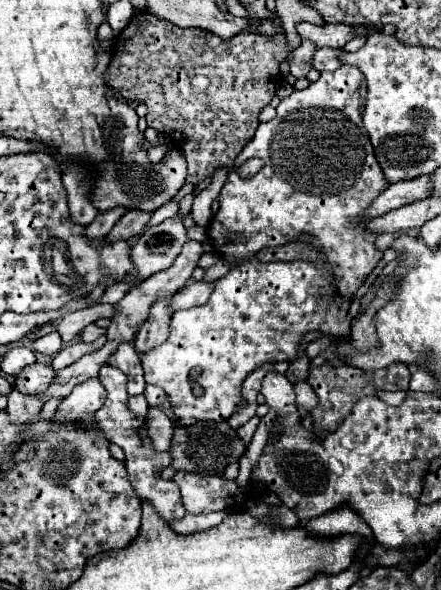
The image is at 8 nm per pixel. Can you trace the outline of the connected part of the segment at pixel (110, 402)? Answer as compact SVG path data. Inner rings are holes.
M103 365L103 385L107 389L107 401L97 413L89 415L87 421L97 421L101 425L101 431L105 433L105 437L125 451L129 481L135 487L137 495L141 499L149 499L153 503L153 507L157 509L157 513L161 517L165 517L167 521L181 519L185 515L185 509L183 509L183 503L181 503L179 487L175 483L167 483L167 481L155 477L155 467L171 465L171 453L169 451L167 453L155 453L153 447L151 447L151 439L147 435L145 419L135 417L127 409L127 399L129 399L129 395L127 395L127 377L123 377L123 373L119 373L119 369L111 367L111 365Z

